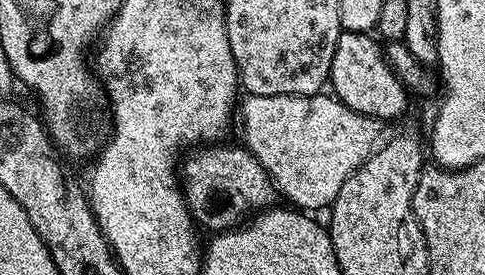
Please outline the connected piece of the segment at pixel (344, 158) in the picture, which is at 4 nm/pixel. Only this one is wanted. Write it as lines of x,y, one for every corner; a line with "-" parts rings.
319,93
317,95
252,95
247,94
240,103
240,119
242,115
242,139
245,150
250,151
258,158
260,165
264,165
264,169
270,174
270,179
274,182
277,194
282,195
287,204
293,205
295,208
301,209
307,213
318,213
323,209
329,208
333,204
334,198
340,193
340,185
344,185
344,181
348,181
348,177
353,171
364,161
368,161
368,157
372,157
382,148
384,142
384,134
382,135
383,120
374,119
370,115
364,113
356,113
352,109
348,109
348,105
341,103
337,97
330,93

